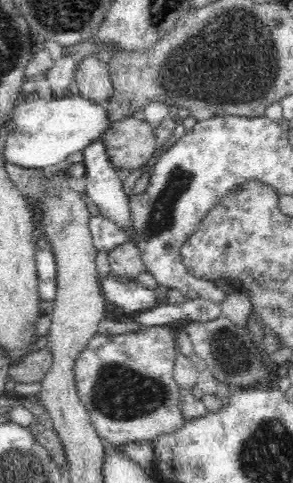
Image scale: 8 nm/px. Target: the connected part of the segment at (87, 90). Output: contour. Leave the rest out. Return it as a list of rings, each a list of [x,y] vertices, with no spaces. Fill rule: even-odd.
[[[96,55],[79,58],[73,81],[75,93],[95,103],[104,104],[113,96],[114,86],[108,66]]]

